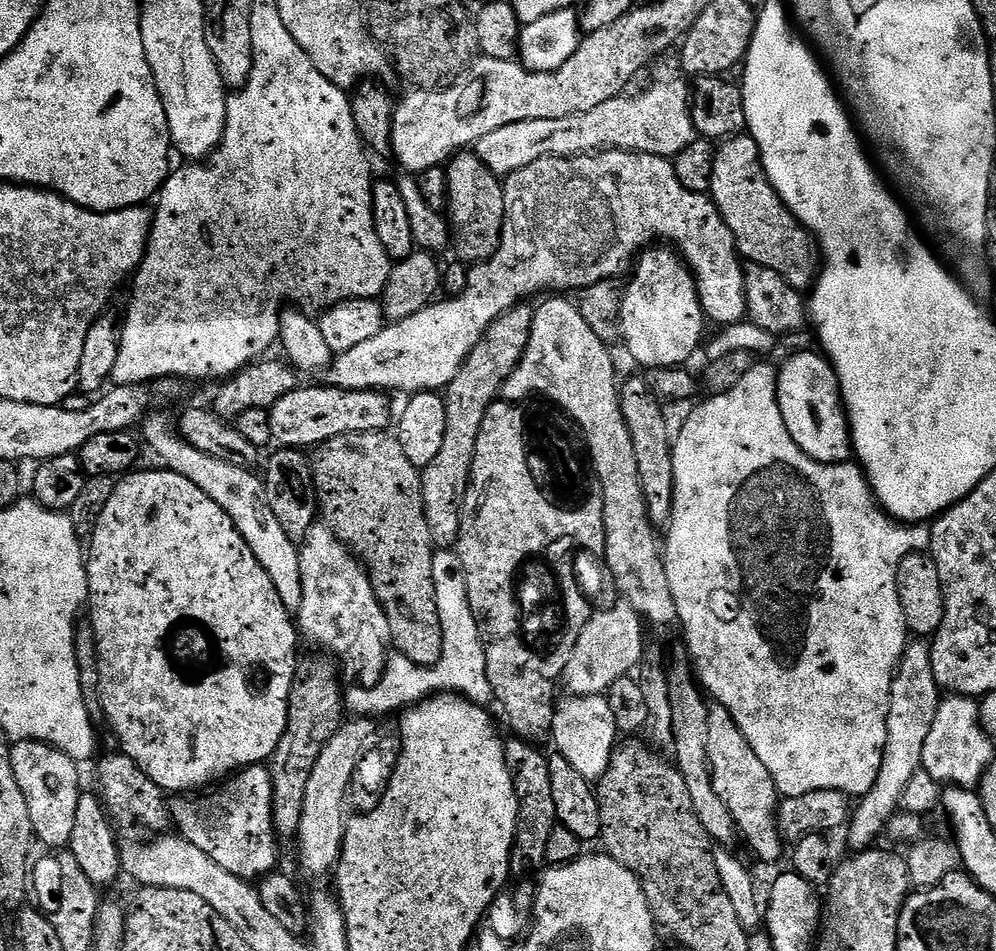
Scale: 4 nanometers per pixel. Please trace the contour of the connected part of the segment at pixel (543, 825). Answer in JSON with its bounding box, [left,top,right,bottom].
[504,736,557,877]

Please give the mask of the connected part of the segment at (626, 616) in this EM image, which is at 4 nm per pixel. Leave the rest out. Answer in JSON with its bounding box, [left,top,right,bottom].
[562,602,646,696]

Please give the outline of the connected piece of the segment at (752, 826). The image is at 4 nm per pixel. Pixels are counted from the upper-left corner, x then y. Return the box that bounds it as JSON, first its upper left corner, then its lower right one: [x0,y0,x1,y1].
[705,706,786,864]

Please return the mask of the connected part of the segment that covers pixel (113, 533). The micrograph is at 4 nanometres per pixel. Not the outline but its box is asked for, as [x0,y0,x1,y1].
[86,470,298,794]

